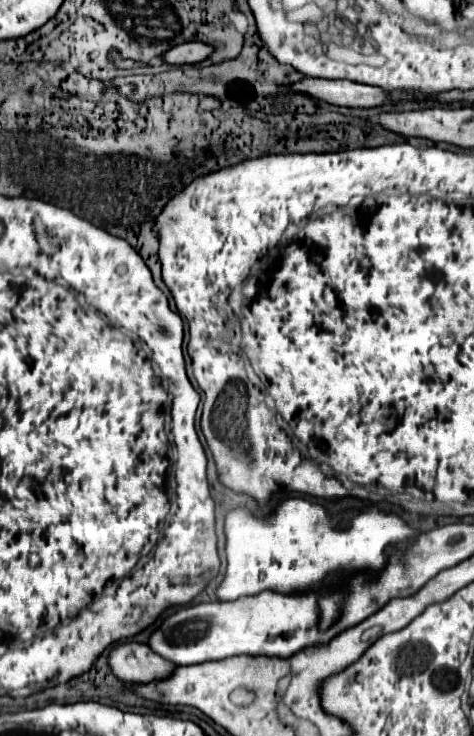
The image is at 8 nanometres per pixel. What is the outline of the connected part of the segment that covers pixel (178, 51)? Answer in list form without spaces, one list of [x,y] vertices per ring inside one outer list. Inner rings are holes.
[[[191,41],[191,43],[175,45],[167,53],[163,53],[161,61],[169,63],[169,65],[191,65],[191,63],[199,63],[199,61],[207,59],[209,53],[211,53],[209,45],[205,45],[201,41]]]

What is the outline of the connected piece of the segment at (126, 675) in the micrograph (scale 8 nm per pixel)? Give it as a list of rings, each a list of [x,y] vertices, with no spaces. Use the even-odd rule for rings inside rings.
[[[125,643],[113,647],[109,655],[109,665],[119,679],[141,685],[147,681],[169,677],[173,669],[177,669],[175,663],[159,657],[147,645],[139,643]]]

